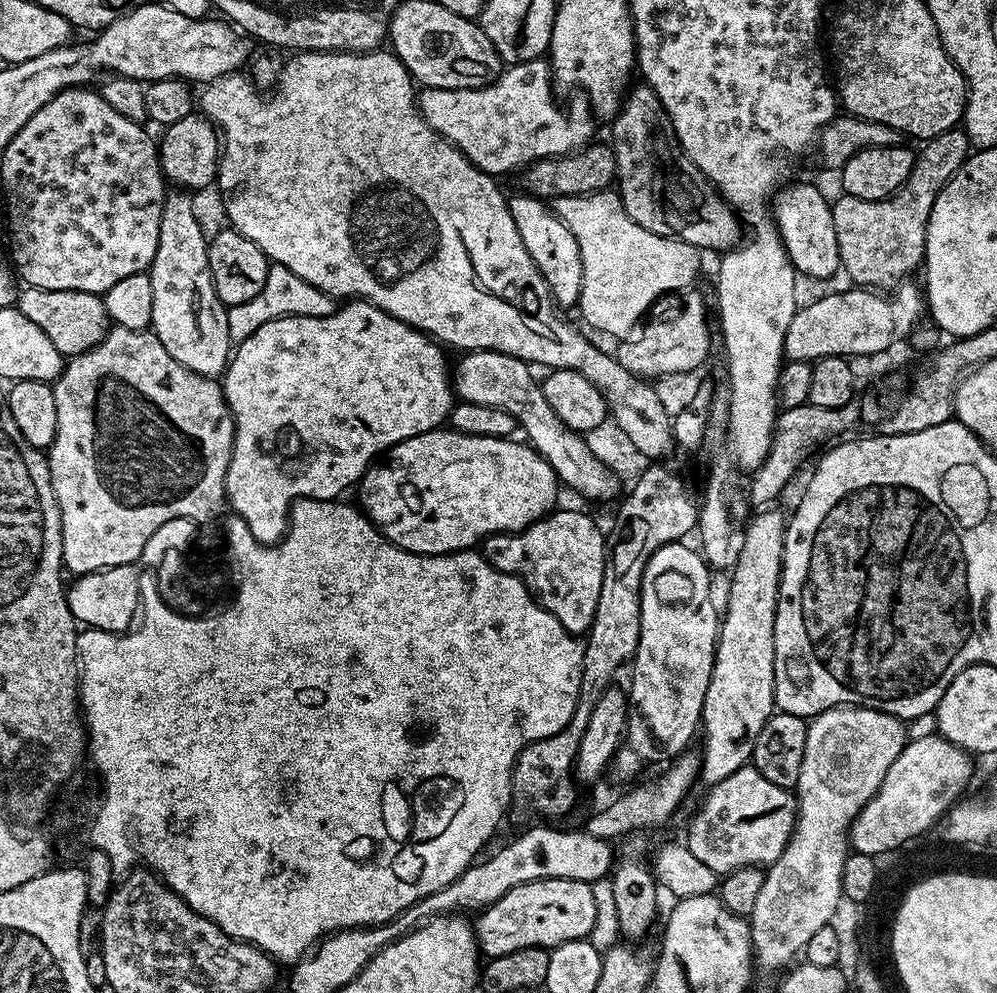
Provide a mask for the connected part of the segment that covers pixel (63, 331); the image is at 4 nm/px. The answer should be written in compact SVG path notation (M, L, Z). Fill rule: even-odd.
M25 287L19 293L18 307L26 318L30 318L30 322L34 322L34 326L42 329L42 334L46 334L50 342L54 342L65 358L81 356L86 350L98 346L110 327L103 299L89 292Z

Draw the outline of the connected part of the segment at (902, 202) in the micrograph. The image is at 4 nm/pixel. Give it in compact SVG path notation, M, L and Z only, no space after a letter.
M957 126L937 132L934 138L923 141L921 152L915 153L916 161L910 170L903 186L885 200L863 200L857 196L841 195L841 200L833 199L832 217L834 230L838 238L840 251L840 267L843 275L848 275L853 285L869 290L891 290L898 284L905 283L915 268L924 263L924 247L926 246L926 226L930 218L930 210L934 210L934 202L938 194L954 178L954 174L970 155L970 141L963 127Z

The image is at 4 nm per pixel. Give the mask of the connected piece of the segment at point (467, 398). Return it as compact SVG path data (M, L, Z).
M465 351L460 361L454 364L454 392L461 401L477 403L479 406L490 406L496 410L505 411L513 416L515 423L522 429L533 448L550 462L557 477L565 489L573 488L580 496L588 500L612 500L620 492L621 477L611 471L603 462L590 452L585 437L578 432L572 432L564 425L562 418L554 414L550 402L546 402L544 390L539 379L532 377L533 369L525 361L514 358L505 352L470 352Z

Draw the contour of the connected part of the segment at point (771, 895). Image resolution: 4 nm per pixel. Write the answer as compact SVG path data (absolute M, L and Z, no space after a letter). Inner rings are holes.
M837 706L811 717L806 734L806 754L802 754L802 770L794 789L798 801L796 829L792 831L784 853L765 871L758 903L750 917L750 948L754 960L756 956L755 963L760 963L766 971L772 972L783 964L791 965L797 959L795 956L799 957L805 951L810 938L830 924L835 906L844 894L844 863L850 855L852 824L874 794L878 794L886 770L894 766L894 758L902 754L906 743L904 728L905 721L873 708Z

